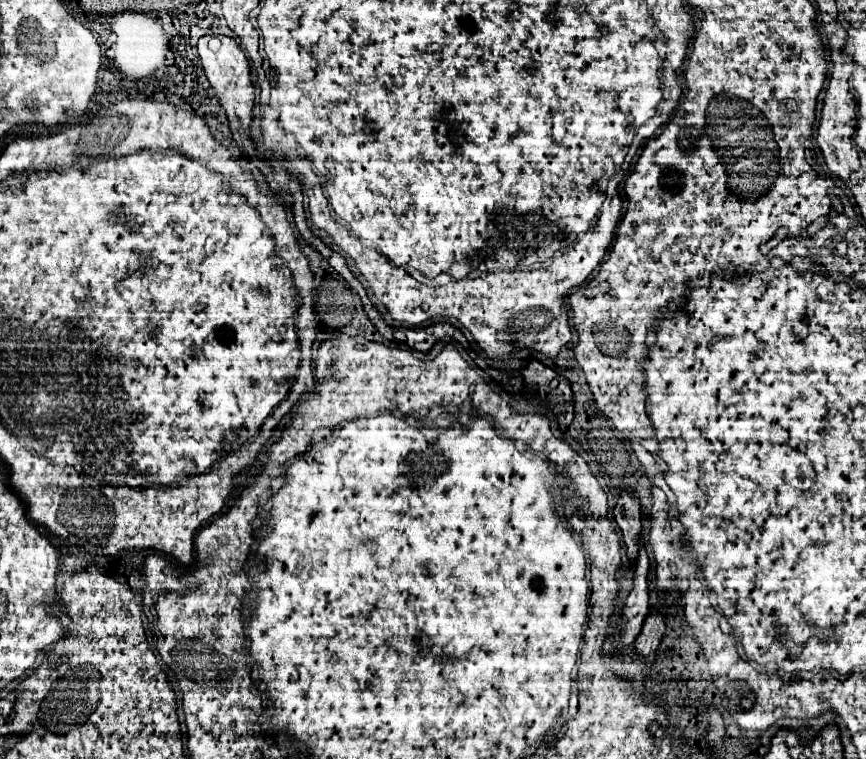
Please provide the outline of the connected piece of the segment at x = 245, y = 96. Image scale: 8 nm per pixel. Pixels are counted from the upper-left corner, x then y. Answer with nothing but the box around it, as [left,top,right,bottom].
[198,36,254,124]

